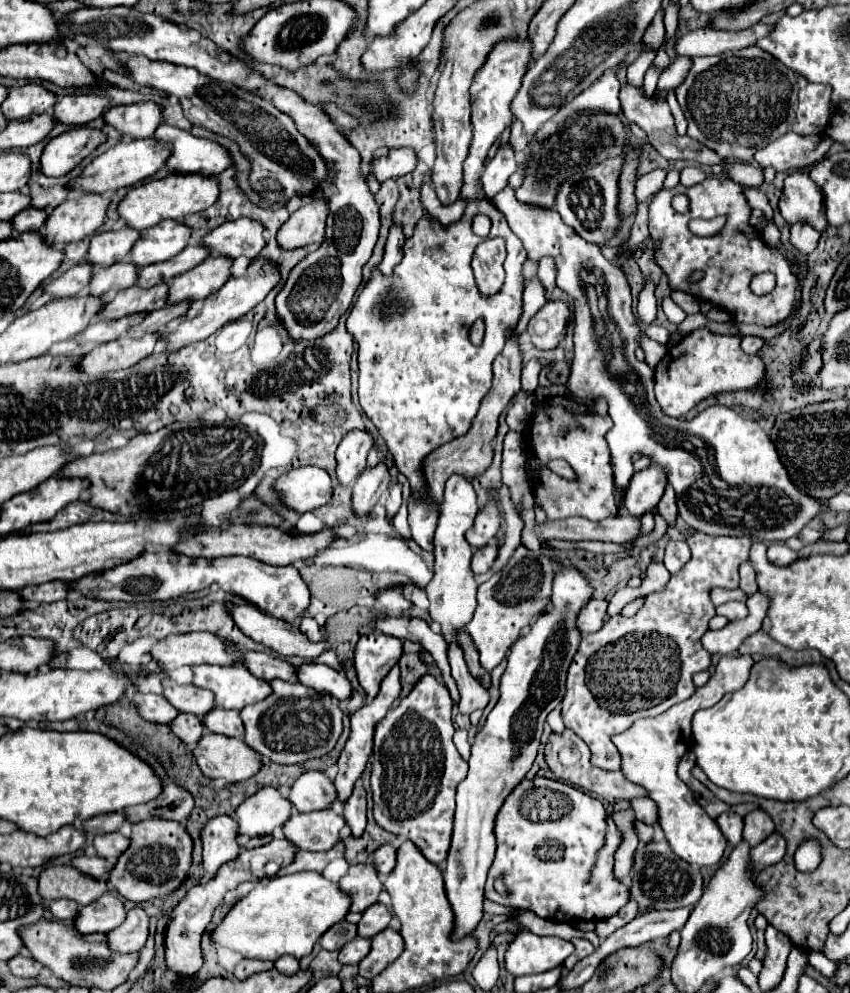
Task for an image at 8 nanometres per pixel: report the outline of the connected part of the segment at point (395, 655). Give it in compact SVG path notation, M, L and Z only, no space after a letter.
M384 633L364 635L354 651L354 669L358 675L360 687L366 691L370 701L378 695L382 679L398 663L402 655L402 641Z

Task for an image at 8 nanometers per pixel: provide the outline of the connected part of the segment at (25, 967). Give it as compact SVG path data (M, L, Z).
M18 955L18 957L12 957L8 961L8 967L12 971L12 975L16 977L36 977L42 969L42 963L38 963L36 959L32 959L30 955Z

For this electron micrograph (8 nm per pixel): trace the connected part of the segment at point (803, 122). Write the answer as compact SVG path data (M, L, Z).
M760 47L726 51L716 57L694 57L686 81L676 89L688 121L688 135L722 159L750 163L754 153L788 131L818 135L830 121L830 85L806 83L804 77L776 61Z

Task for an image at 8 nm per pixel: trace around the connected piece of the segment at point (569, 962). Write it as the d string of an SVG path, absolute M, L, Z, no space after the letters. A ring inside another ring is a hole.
M570 939L570 943L574 945L574 953L564 961L564 965L568 969L572 969L580 959L584 959L586 955L590 955L594 951L594 945L590 941L586 941L586 939Z

